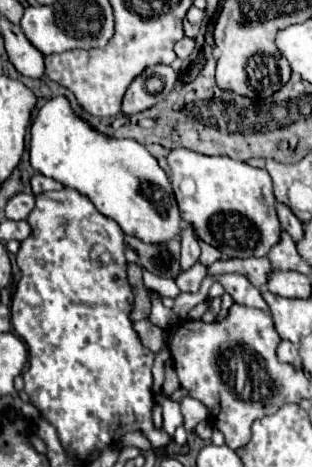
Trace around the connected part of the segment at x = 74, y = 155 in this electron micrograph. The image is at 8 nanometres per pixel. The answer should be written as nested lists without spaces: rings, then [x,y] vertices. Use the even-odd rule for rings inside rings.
[[[63,96],[45,102],[33,120],[29,162],[37,172],[85,194],[103,216],[115,220],[129,236],[147,244],[163,244],[181,232],[181,214],[167,174],[147,148],[135,140],[119,140],[99,134],[71,110]],[[145,184],[157,188],[163,196],[145,196]]]

